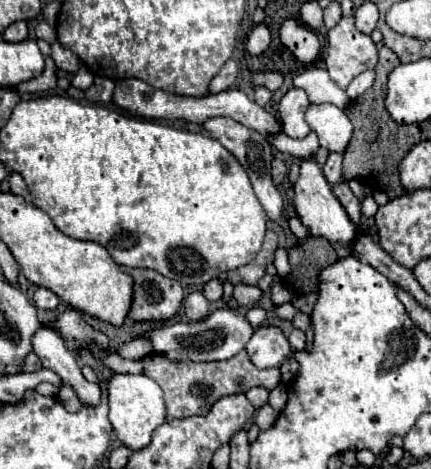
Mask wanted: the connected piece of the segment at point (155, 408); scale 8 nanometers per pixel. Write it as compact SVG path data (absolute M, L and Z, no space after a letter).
M113 375L109 381L109 421L117 439L131 451L145 449L151 443L153 431L165 423L165 401L159 385L145 375Z

